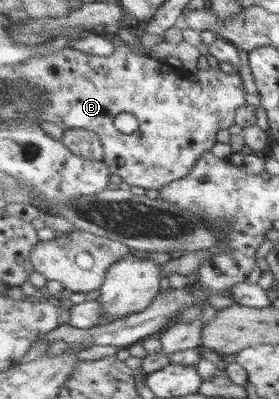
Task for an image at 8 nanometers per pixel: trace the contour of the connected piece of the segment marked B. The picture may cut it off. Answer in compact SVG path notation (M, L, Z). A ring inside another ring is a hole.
M117 34L107 37L115 48L111 55L97 56L65 47L21 63L19 76L43 88L49 96L49 102L41 106L41 120L62 130L77 128L97 133L104 147L104 162L113 175L118 175L129 186L160 192L171 182L191 174L199 158L217 144L217 132L230 130L235 125L237 110L247 100L243 78L219 67L197 72L185 66L173 67L163 60L131 51ZM125 112L135 114L139 120L139 130L131 135L121 134L115 127L117 116Z

